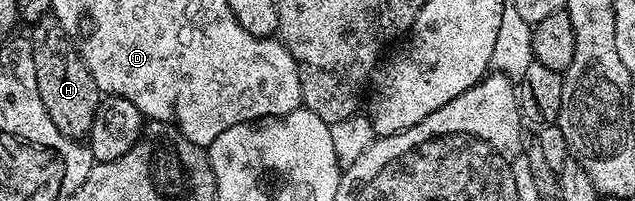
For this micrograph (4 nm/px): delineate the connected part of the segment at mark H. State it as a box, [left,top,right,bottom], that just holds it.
[31,16,102,139]

